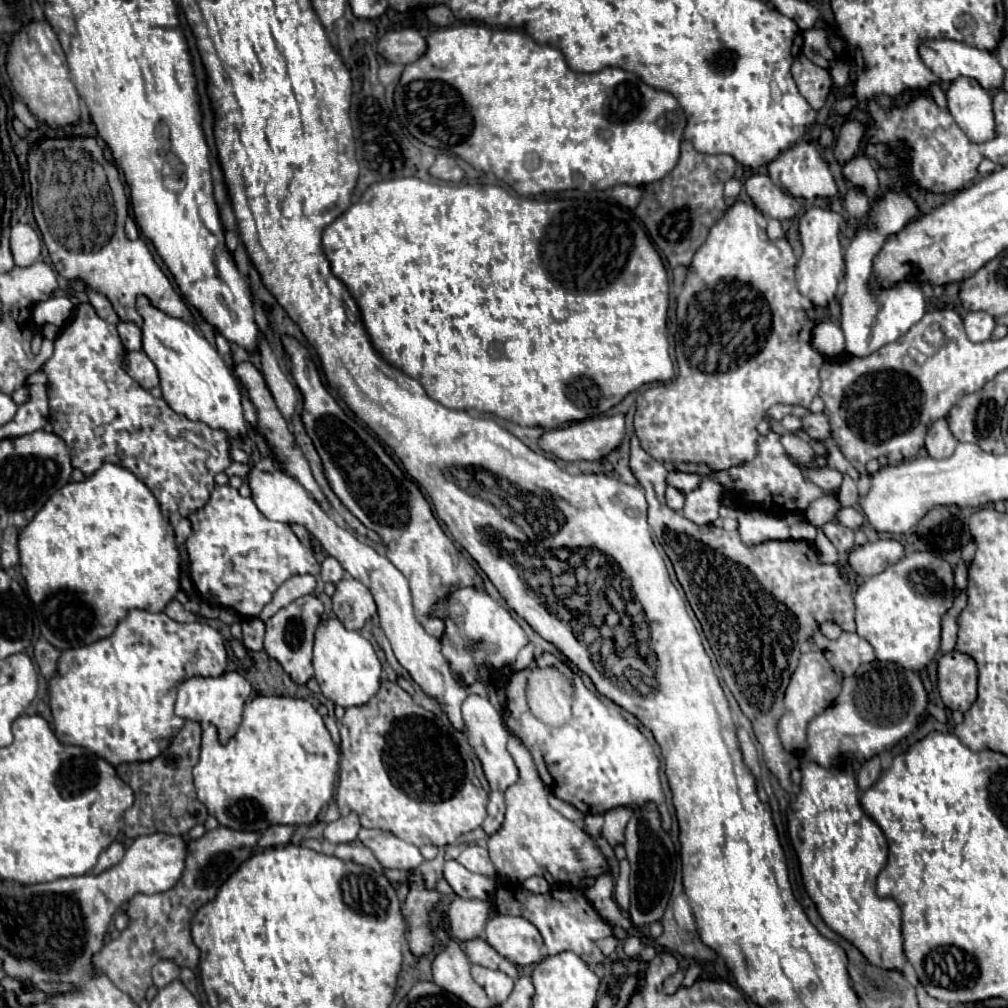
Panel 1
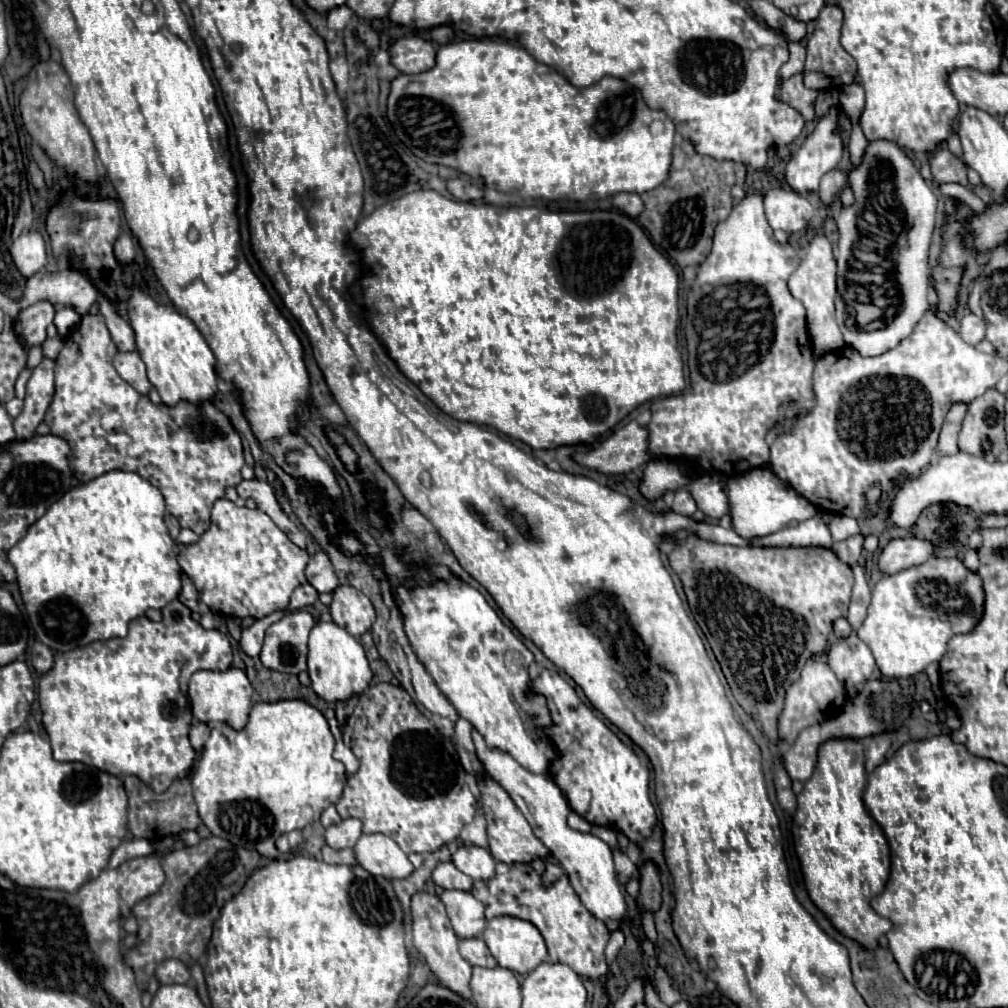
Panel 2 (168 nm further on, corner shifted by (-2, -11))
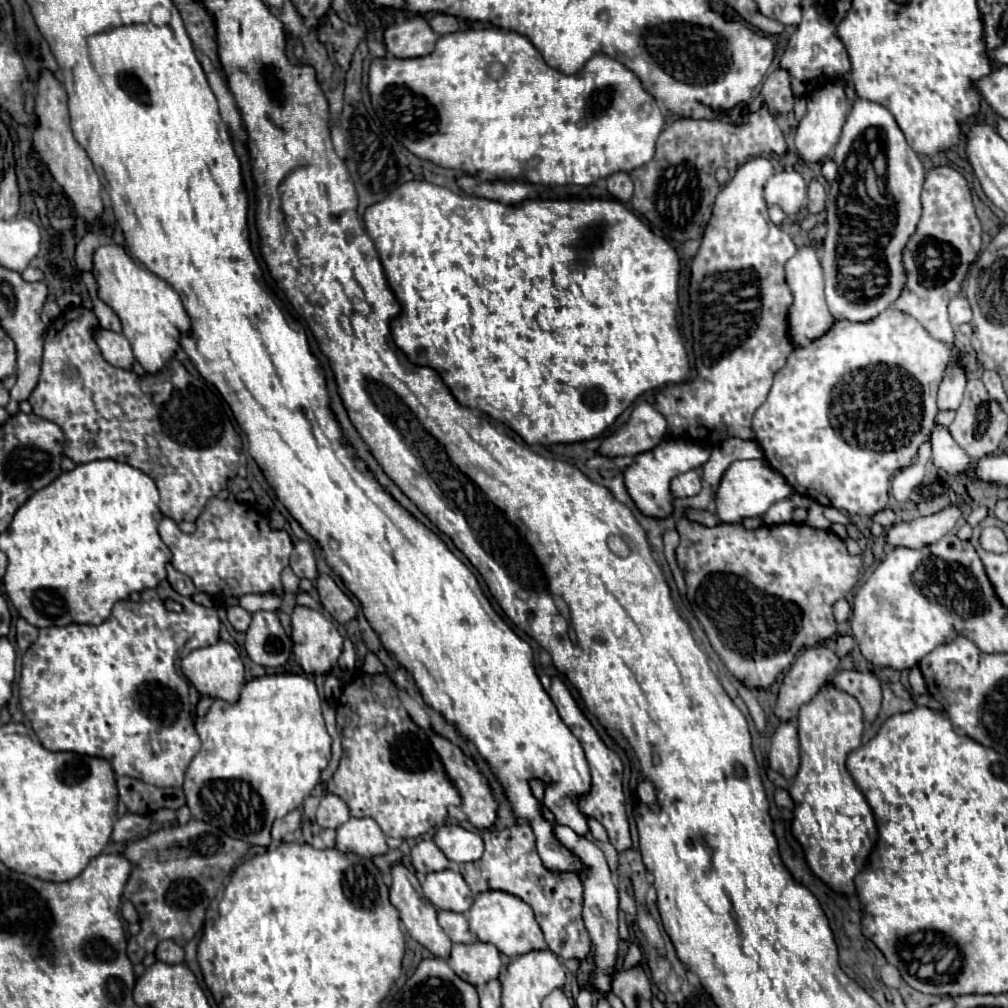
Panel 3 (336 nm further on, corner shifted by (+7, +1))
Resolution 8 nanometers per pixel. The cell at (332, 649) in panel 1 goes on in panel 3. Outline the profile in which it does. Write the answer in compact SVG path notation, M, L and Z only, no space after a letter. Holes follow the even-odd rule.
M295 606L291 622L293 622L291 638L295 644L293 652L295 652L297 664L303 668L303 672L309 676L331 674L333 668L337 668L337 660L343 652L343 636L335 628L335 624L329 618L325 618L319 610L313 610L307 606Z

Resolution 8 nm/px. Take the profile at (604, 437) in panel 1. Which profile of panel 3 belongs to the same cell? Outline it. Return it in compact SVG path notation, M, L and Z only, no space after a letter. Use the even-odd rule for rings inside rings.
M641 402L629 422L625 422L617 432L605 438L599 446L603 456L637 456L655 448L665 436L665 418L647 402Z

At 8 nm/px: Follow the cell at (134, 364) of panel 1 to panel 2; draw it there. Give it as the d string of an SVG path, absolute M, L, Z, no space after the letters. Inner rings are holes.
M118 352L118 356L114 356L114 368L134 390L148 394L152 384L148 382L146 366L138 352Z

